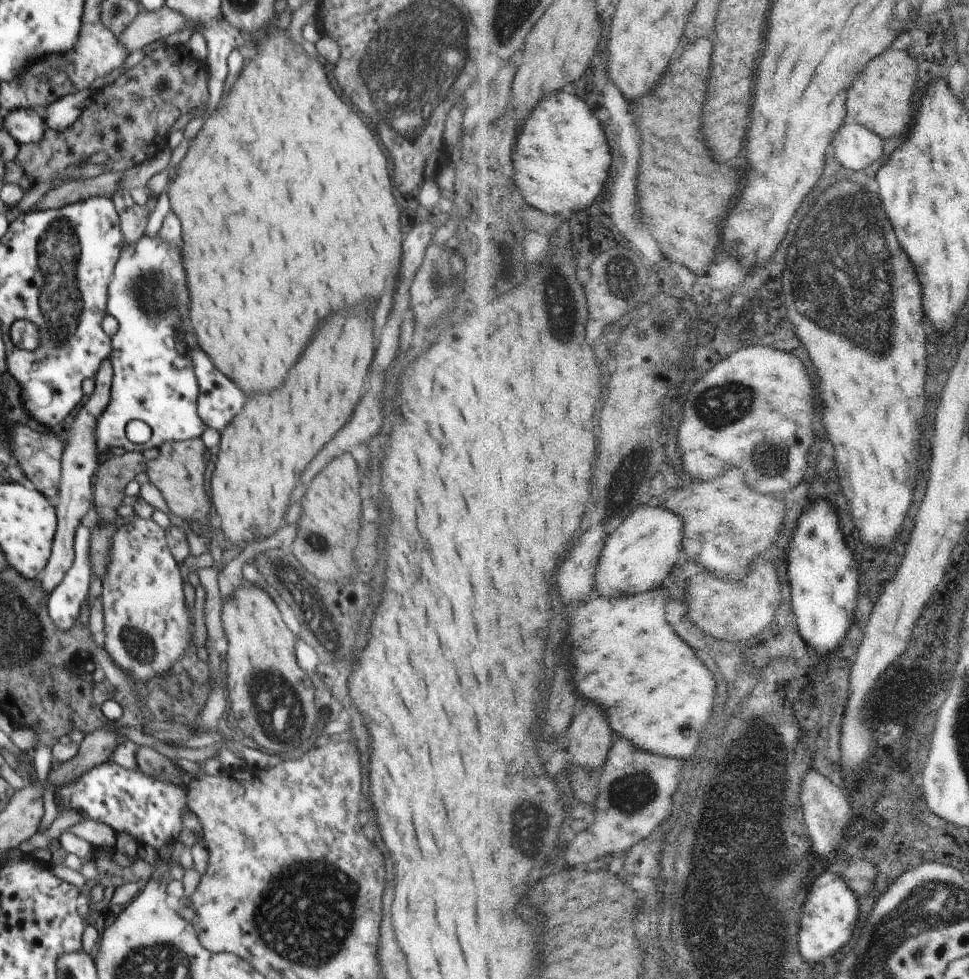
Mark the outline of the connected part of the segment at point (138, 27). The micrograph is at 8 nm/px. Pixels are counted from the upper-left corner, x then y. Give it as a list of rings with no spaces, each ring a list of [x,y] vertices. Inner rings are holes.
[[[164,4],[158,7],[158,10],[141,9],[116,38],[129,53],[132,53],[159,39],[166,39],[169,34],[174,34],[183,28],[194,31],[200,30],[202,26],[188,21],[179,12],[169,9]]]

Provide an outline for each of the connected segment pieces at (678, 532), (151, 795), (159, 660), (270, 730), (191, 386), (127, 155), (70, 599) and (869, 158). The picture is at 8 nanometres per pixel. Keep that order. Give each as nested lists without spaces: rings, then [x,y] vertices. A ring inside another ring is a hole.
[[[643,506],[625,520],[609,538],[603,555],[596,587],[602,597],[620,598],[660,589],[664,580],[672,575],[682,556],[685,540],[685,520],[664,508]]]
[[[112,761],[94,767],[83,774],[74,783],[67,783],[65,787],[56,787],[55,802],[63,800],[60,812],[68,809],[80,809],[87,819],[98,820],[108,824],[116,834],[127,832],[138,844],[154,846],[158,854],[169,849],[176,842],[182,830],[182,810],[187,805],[187,788],[190,778],[183,772],[183,786],[173,785],[152,778],[137,768],[136,771],[122,768]]]
[[[134,514],[130,516],[128,524],[119,523],[113,532],[107,570],[102,578],[101,595],[105,616],[105,639],[102,646],[129,678],[147,682],[150,686],[154,676],[170,670],[174,662],[182,658],[192,636],[192,616],[186,608],[179,565],[166,543],[166,532],[153,519],[144,519]]]
[[[243,581],[242,586],[235,590],[233,597],[223,600],[221,623],[229,644],[225,684],[232,711],[240,728],[252,737],[260,748],[285,757],[291,750],[300,749],[298,746],[306,746],[313,733],[314,721],[317,717],[314,708],[315,679],[296,664],[295,652],[292,652],[295,636],[282,621],[280,610],[266,593],[266,589]]]
[[[158,234],[155,237],[148,237],[144,235],[134,246],[124,247],[120,253],[118,262],[116,263],[113,277],[109,287],[107,300],[107,314],[110,314],[116,318],[119,322],[118,331],[111,338],[111,355],[109,356],[113,366],[113,381],[111,384],[110,402],[106,405],[103,413],[97,418],[95,424],[95,445],[97,448],[98,458],[105,459],[110,455],[111,448],[125,448],[128,451],[140,451],[148,450],[150,448],[158,448],[160,445],[164,445],[165,442],[176,442],[183,440],[192,440],[202,436],[202,433],[207,429],[205,422],[198,416],[197,413],[197,398],[200,394],[197,378],[194,372],[194,367],[191,358],[187,354],[187,350],[190,345],[194,345],[194,340],[188,340],[192,336],[192,330],[186,326],[186,318],[184,318],[184,312],[190,312],[190,304],[188,304],[188,296],[186,296],[186,274],[184,274],[184,268],[182,268],[182,258],[180,258],[180,252],[173,247],[166,247],[159,240]],[[130,420],[142,420],[146,422],[152,429],[151,439],[146,444],[134,444],[128,440],[126,436],[126,424]]]
[[[160,45],[109,85],[94,87],[90,104],[70,128],[55,131],[46,127],[38,142],[18,144],[19,152],[14,160],[23,166],[25,173],[36,183],[59,178],[68,182],[89,179],[106,171],[125,171],[160,154],[168,146],[168,134],[174,122],[182,114],[200,107],[208,97],[207,68],[204,61],[192,58],[188,52],[178,52],[178,48],[168,50]]]
[[[77,526],[74,539],[75,559],[63,581],[48,595],[47,611],[52,620],[64,631],[74,628],[80,606],[88,597],[91,567],[91,530]]]
[[[853,122],[838,132],[834,146],[840,161],[855,171],[870,168],[878,158],[884,156],[884,140],[880,135]]]

